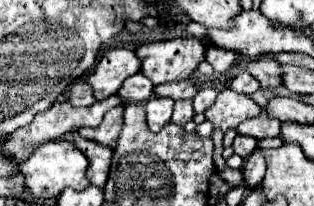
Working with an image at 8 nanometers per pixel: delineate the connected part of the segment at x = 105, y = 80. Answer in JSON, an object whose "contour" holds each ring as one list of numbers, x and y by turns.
{"contour":[[113,48,101,58,97,68,87,76,87,84,91,86,95,100,105,100,117,94,125,78,137,74,139,68,141,64,133,50]]}

